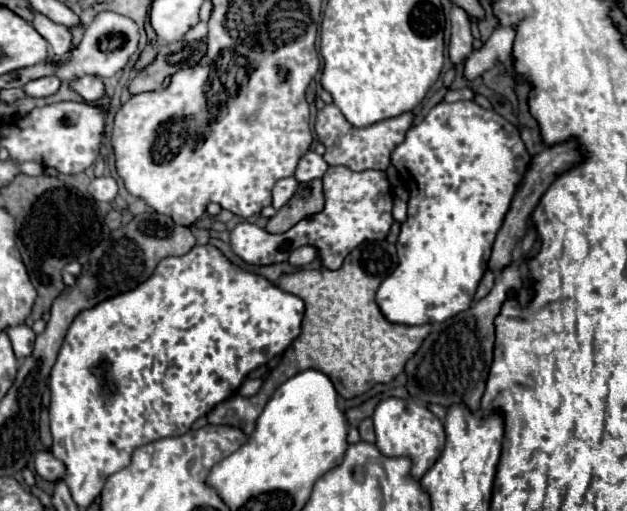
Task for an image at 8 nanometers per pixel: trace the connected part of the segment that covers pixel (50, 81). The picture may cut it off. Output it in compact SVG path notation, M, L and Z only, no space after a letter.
M51 75L45 79L35 79L33 83L27 83L25 93L29 97L49 97L49 95L57 93L59 87L61 87L61 81L55 75Z

